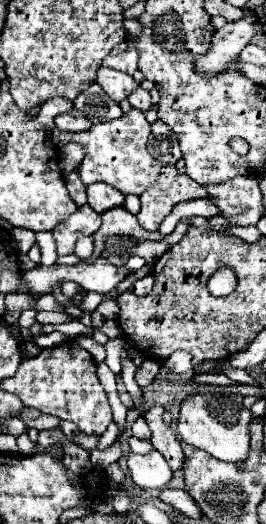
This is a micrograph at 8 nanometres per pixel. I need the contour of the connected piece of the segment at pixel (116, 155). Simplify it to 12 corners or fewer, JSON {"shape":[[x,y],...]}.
{"shape":[[131,110],[52,142],[85,146],[85,186],[143,194],[161,174],[147,152],[151,124]]}

